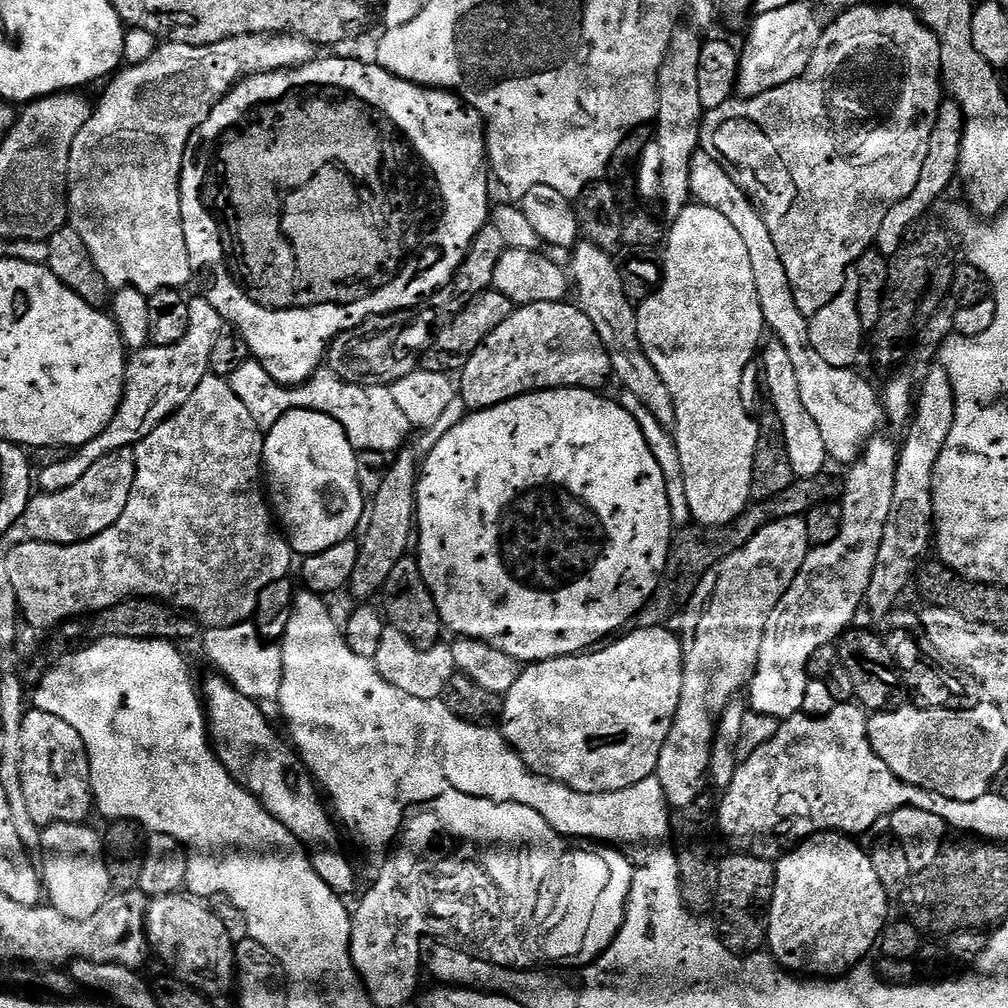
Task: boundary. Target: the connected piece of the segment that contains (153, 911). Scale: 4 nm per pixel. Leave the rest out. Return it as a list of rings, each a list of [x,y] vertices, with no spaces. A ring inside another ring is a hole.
[[[188,894],[175,896],[158,896],[149,903],[148,917],[144,923],[148,933],[148,943],[151,951],[156,952],[168,963],[168,968],[173,977],[189,984],[198,992],[204,993],[209,998],[224,996],[228,991],[233,991],[236,984],[236,945],[230,940],[222,922],[215,916],[207,903],[193,898]]]

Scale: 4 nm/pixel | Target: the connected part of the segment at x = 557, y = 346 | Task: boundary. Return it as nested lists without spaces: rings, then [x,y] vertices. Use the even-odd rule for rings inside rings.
[[[538,302],[517,307],[486,338],[486,342],[466,362],[459,373],[459,399],[463,400],[465,409],[479,410],[493,408],[507,400],[525,396],[527,392],[544,392],[548,388],[591,388],[603,389],[603,384],[610,380],[612,367],[606,354],[606,346],[602,346],[602,338],[598,338],[598,330],[594,330],[594,322],[586,318],[583,310],[572,302]]]

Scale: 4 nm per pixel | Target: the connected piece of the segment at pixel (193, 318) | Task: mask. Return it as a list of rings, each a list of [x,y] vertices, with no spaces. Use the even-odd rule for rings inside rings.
[[[203,298],[189,299],[188,309],[190,326],[182,342],[161,348],[149,346],[141,352],[131,353],[124,379],[124,397],[118,406],[116,417],[110,426],[106,426],[106,430],[102,430],[102,434],[98,434],[98,438],[65,455],[58,466],[39,469],[40,492],[66,490],[74,486],[74,482],[78,482],[78,478],[82,478],[82,474],[94,466],[94,462],[106,458],[106,454],[141,444],[161,422],[173,416],[189,400],[194,390],[198,390],[202,378],[209,375],[210,354],[214,354],[214,342],[218,342],[220,337],[222,321],[218,310],[214,310],[214,306],[210,306],[210,302]]]

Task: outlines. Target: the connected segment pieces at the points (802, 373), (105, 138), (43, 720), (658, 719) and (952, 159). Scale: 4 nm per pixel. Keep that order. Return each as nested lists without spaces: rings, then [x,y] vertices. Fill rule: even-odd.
[[[697,150],[690,162],[690,188],[695,203],[710,206],[710,210],[718,210],[718,214],[723,214],[734,225],[734,230],[738,230],[742,242],[746,242],[764,323],[767,331],[772,332],[771,335],[780,340],[790,354],[794,374],[798,374],[802,406],[806,406],[810,418],[814,418],[814,423],[822,434],[822,442],[826,442],[829,461],[836,463],[837,460],[843,466],[852,465],[860,457],[864,445],[881,431],[880,423],[885,423],[881,393],[877,389],[875,392],[871,382],[863,380],[856,370],[830,366],[830,362],[825,362],[822,354],[818,354],[818,350],[810,346],[809,317],[798,310],[790,278],[786,278],[786,266],[782,266],[778,246],[774,246],[774,238],[760,209],[738,186],[738,182],[734,182],[734,178],[730,178],[730,174],[726,174],[726,170],[702,150]]]
[[[281,34],[278,36],[239,36],[230,38],[222,42],[214,42],[207,48],[206,46],[190,46],[189,44],[173,44],[164,42],[159,45],[150,58],[141,64],[133,64],[117,71],[111,79],[112,85],[104,92],[104,97],[92,110],[92,116],[78,130],[78,138],[74,138],[74,146],[70,150],[70,166],[68,167],[68,218],[70,227],[82,238],[98,274],[108,284],[109,289],[119,290],[121,288],[133,288],[138,292],[151,294],[161,292],[167,288],[177,290],[187,289],[187,284],[194,280],[190,254],[186,250],[186,234],[184,233],[184,223],[182,222],[182,206],[180,205],[180,179],[182,178],[182,166],[184,165],[184,155],[186,146],[190,142],[193,132],[210,118],[214,106],[222,102],[225,94],[232,91],[240,83],[242,77],[257,76],[263,72],[283,72],[286,68],[301,68],[303,64],[310,64],[317,59],[318,52],[309,40],[303,40],[301,36],[291,34]]]
[[[35,710],[25,711],[22,726],[22,794],[26,794],[26,806],[30,810],[30,818],[34,818],[34,822],[41,826],[82,824],[89,819],[88,815],[93,815],[94,801],[86,746],[78,730],[62,722],[62,718],[54,718],[54,714]]]
[[[632,628],[629,636],[613,639],[609,648],[539,660],[521,671],[518,682],[502,698],[502,731],[508,745],[535,776],[543,776],[553,784],[567,784],[570,790],[582,794],[606,794],[626,790],[654,775],[658,754],[666,746],[682,698],[684,645],[670,629]]]
[[[945,99],[940,105],[938,118],[934,122],[934,134],[930,134],[930,150],[926,150],[926,162],[922,162],[922,175],[918,178],[918,186],[914,186],[914,194],[910,194],[910,198],[906,198],[902,202],[898,202],[898,206],[894,206],[894,210],[890,210],[890,214],[886,214],[886,222],[882,222],[882,230],[878,230],[876,235],[875,247],[885,258],[891,258],[900,251],[906,240],[904,235],[916,223],[919,225],[925,219],[923,216],[943,198],[944,191],[952,183],[957,183],[963,133],[964,115],[962,110],[956,105],[955,100]]]

